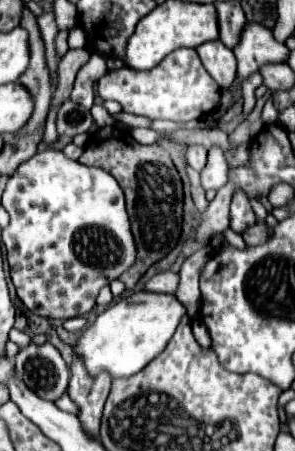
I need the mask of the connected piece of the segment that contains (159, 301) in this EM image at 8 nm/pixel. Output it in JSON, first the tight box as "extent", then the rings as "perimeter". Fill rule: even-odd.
{"extent":[74,290,186,378],"perimeter":[[[146,290],[134,292],[114,302],[114,306],[104,310],[90,328],[84,328],[80,332],[82,336],[74,344],[74,350],[78,356],[84,358],[90,374],[106,370],[112,374],[112,378],[132,376],[166,348],[184,314],[186,308],[174,294],[158,294]]]}

